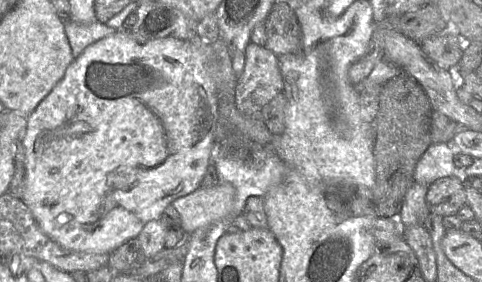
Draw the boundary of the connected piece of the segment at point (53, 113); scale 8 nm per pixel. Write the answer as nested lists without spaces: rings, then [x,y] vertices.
[[[118,29],[112,35],[106,36],[93,44],[87,46],[83,52],[75,58],[70,65],[67,67],[62,79],[53,87],[49,94],[40,101],[37,107],[27,116],[27,127],[22,139],[22,150],[24,156],[24,167],[25,167],[25,177],[24,177],[24,193],[22,196],[22,201],[31,211],[35,221],[37,222],[40,229],[49,236],[53,241],[58,243],[60,246],[82,252],[91,253],[110,253],[121,244],[129,239],[135,238],[139,235],[140,231],[143,229],[144,225],[154,219],[159,219],[164,211],[164,209],[171,204],[177,198],[190,194],[197,190],[202,183],[205,176],[206,170],[209,164],[214,159],[214,142],[212,140],[211,134],[209,132],[209,125],[211,122],[211,115],[215,115],[219,110],[219,94],[216,83],[212,76],[210,75],[201,54],[197,49],[190,43],[189,40],[178,39],[174,37],[165,37],[147,41],[145,43],[137,42],[126,29]]]

